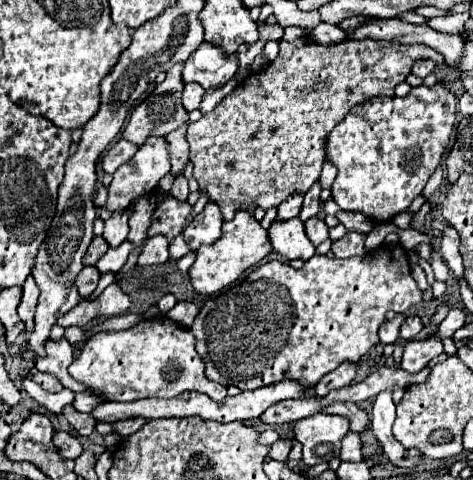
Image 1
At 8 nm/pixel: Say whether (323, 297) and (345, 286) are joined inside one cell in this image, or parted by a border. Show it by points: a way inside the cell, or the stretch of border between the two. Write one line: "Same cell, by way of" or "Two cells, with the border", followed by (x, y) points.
Same cell, by way of (333, 283)

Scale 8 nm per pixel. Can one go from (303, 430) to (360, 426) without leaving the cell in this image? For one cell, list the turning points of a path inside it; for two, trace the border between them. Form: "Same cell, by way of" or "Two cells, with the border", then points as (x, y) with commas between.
Two cells, with the border (324, 411), (326, 414), (340, 415), (348, 418), (349, 431)

